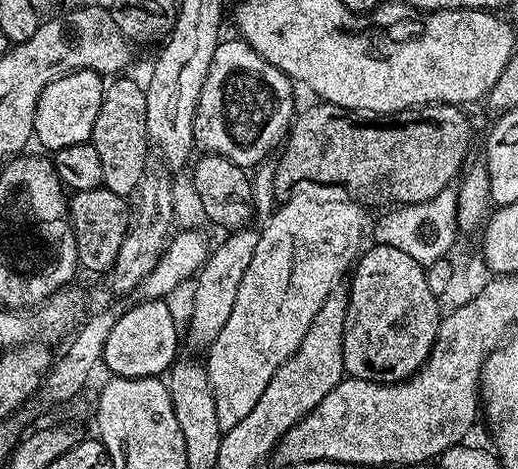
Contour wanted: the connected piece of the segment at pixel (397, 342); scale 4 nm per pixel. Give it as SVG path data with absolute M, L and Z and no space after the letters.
M374 244L365 254L353 267L346 296L350 305L344 316L346 372L369 382L405 382L421 370L436 340L440 298L428 288L423 263L412 260L408 252Z

